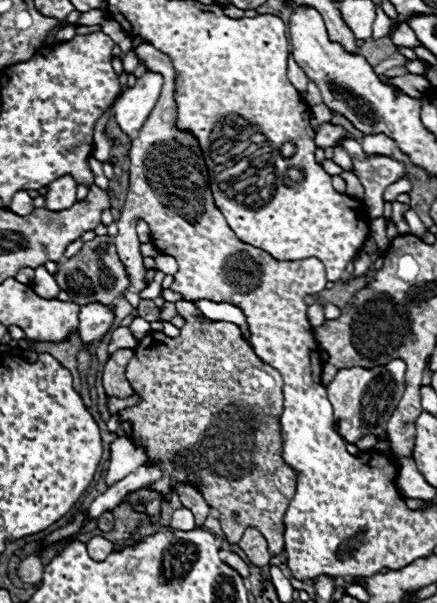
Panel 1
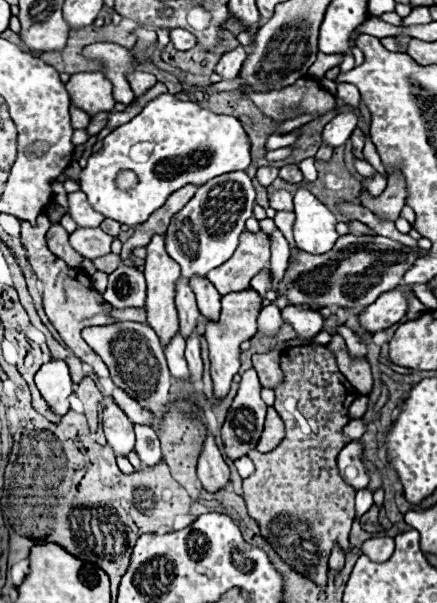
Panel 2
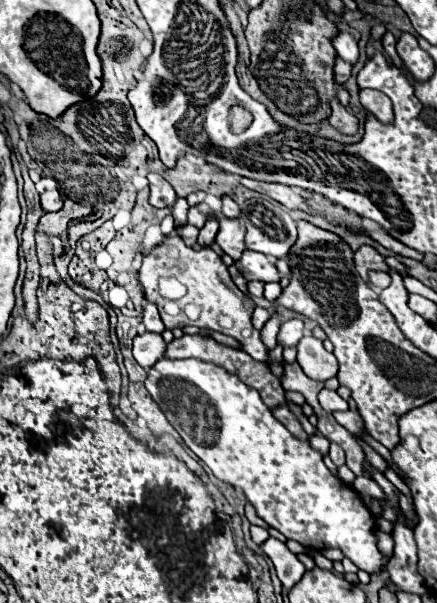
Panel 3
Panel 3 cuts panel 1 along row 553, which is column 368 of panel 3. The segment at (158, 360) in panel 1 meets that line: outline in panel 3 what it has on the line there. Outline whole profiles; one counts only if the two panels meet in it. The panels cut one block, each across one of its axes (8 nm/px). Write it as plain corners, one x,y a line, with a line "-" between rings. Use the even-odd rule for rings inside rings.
370,270
370,272
368,272
368,282
370,282
370,286
372,286
376,292
380,292
380,290
384,290
384,288
390,284
390,276
388,276
386,272

